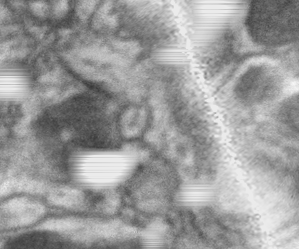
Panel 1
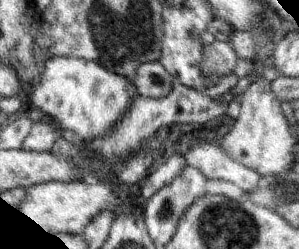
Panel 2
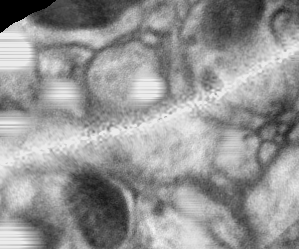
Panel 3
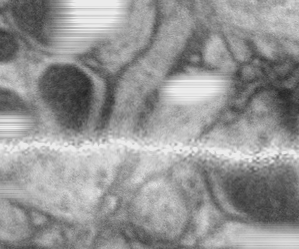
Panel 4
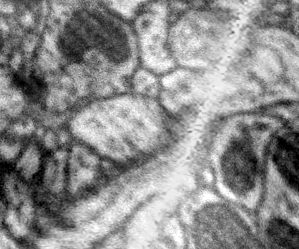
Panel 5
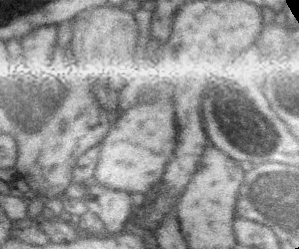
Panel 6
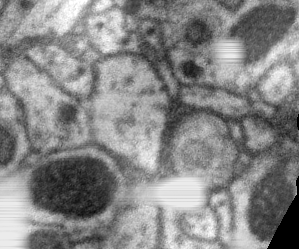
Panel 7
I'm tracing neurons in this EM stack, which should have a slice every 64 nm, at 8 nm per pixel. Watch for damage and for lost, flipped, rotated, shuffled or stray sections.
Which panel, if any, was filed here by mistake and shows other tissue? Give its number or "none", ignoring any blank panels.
none

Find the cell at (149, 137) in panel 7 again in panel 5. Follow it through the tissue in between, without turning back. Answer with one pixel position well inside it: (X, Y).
(111, 126)

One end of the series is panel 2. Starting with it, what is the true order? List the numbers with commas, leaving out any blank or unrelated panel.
2, 1, 5, 4, 6, 3, 7

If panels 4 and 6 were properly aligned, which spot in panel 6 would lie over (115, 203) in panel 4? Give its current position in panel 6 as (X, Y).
(154, 28)

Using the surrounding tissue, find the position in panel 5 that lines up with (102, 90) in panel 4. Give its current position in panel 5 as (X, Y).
(213, 148)

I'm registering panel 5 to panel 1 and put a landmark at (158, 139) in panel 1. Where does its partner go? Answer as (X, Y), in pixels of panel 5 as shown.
(180, 82)

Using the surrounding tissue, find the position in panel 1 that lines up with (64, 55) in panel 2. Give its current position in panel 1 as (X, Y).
(63, 69)

